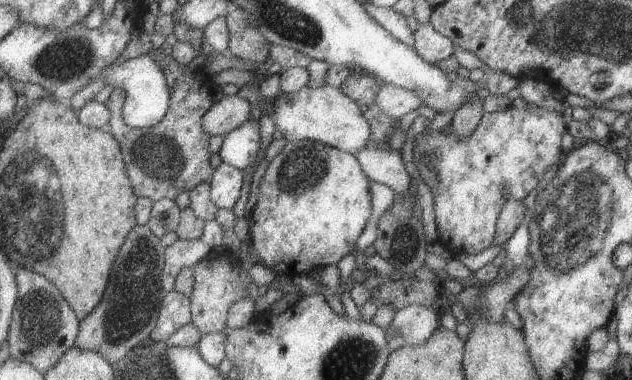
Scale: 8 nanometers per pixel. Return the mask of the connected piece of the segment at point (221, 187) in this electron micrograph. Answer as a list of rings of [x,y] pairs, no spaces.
[[[220,163],[208,180],[209,197],[217,209],[231,209],[242,188],[242,171]]]

